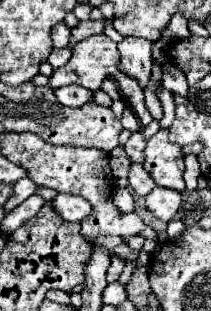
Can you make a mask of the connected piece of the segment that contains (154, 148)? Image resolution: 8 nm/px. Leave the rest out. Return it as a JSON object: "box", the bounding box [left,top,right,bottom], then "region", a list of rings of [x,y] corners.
{"box":[144,129,184,191],"region":[[[166,129],[158,131],[144,149],[146,161],[144,169],[150,173],[156,185],[184,191],[184,155],[180,151],[180,145],[174,145],[166,137]]]}

